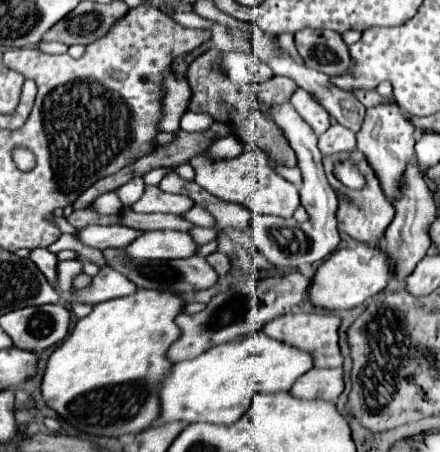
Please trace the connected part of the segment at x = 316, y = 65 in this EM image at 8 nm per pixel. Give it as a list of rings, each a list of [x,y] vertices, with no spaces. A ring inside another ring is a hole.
[[[332,29],[296,31],[296,49],[310,69],[322,71],[330,77],[346,75],[354,65],[342,35]]]

